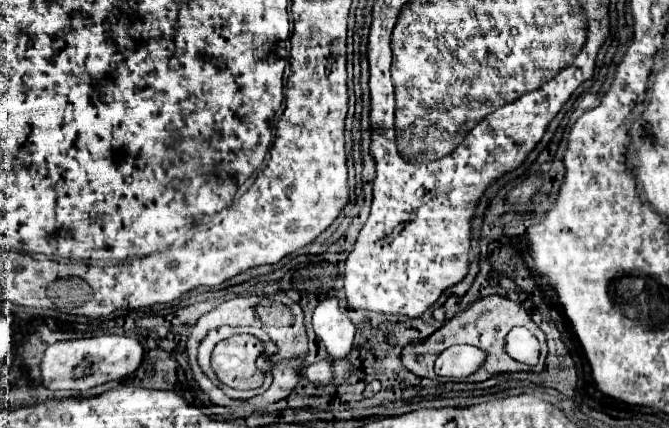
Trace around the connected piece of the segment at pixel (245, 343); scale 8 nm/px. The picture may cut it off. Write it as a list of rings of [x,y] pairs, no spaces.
[[[235,334],[230,339],[220,341],[212,353],[212,369],[216,371],[218,379],[234,389],[256,389],[264,383],[266,371],[256,367],[256,359],[262,355],[264,345],[262,341],[250,334]]]

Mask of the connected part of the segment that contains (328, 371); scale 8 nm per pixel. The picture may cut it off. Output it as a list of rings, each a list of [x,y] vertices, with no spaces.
[[[318,361],[318,363],[312,363],[304,369],[304,377],[314,383],[314,385],[320,385],[320,383],[326,383],[332,375],[332,365],[330,361]]]

